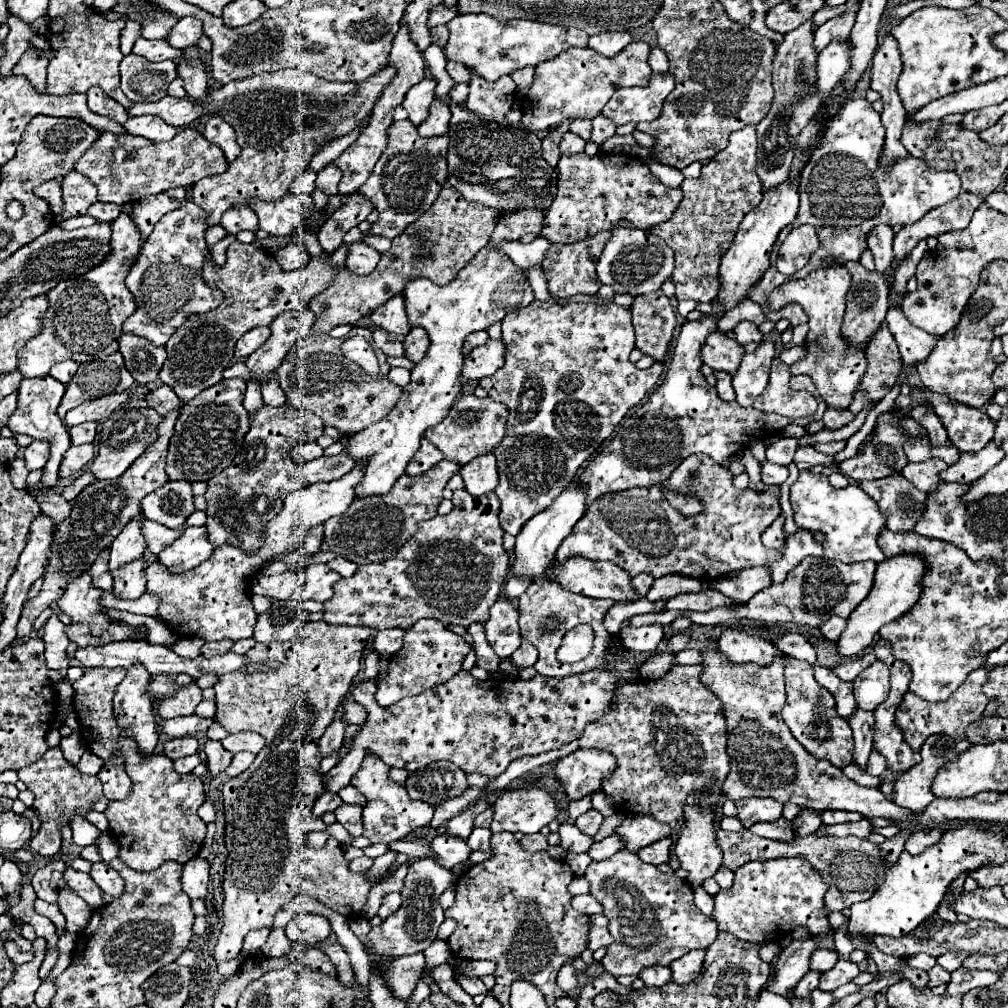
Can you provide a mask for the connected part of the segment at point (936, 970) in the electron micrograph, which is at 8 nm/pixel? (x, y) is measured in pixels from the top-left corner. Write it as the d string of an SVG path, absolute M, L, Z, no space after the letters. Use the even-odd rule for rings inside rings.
M935 964L931 970L927 970L927 976L929 976L929 988L949 982L949 972L943 970L939 964Z

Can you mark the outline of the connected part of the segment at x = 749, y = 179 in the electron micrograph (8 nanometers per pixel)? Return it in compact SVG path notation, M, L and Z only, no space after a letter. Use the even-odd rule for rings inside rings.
M745 126L741 132L733 132L729 138L729 146L701 168L699 178L683 180L683 200L673 218L651 228L651 232L663 238L667 246L675 252L675 270L671 280L677 286L677 300L715 300L719 288L719 258L729 250L729 244L733 242L743 216L751 212L763 198L761 182L755 174L755 150L757 136L753 126Z

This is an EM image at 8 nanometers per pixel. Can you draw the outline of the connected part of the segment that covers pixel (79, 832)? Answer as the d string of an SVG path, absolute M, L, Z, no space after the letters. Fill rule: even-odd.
M75 814L73 822L71 822L71 830L73 830L73 842L77 846L91 846L97 838L99 838L99 830L81 814Z

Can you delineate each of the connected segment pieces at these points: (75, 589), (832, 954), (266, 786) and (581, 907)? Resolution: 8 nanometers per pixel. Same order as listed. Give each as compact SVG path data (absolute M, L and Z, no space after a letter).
M85 572L79 576L79 580L69 582L69 588L65 588L65 594L57 604L73 624L87 624L91 626L91 634L99 636L111 622L107 614L99 612L101 594L103 592L93 586L91 576Z
M819 948L813 952L811 956L811 970L817 970L817 972L827 972L831 970L835 964L837 964L839 956L835 950L827 950L827 948Z
M323 620L309 622L289 642L255 644L247 652L249 664L269 664L269 660L273 660L279 664L275 670L253 674L231 672L221 676L221 680L213 686L217 702L215 720L229 732L253 730L267 740L263 752L257 754L249 770L241 772L241 776L229 778L221 788L227 822L225 846L229 854L223 880L223 928L217 938L217 946L213 948L213 958L217 962L227 962L235 958L241 952L243 938L249 930L263 926L271 928L277 910L297 894L309 894L347 918L361 916L363 912L367 894L371 890L365 874L353 874L349 870L343 848L335 838L331 838L331 842L325 842L323 848L315 850L307 846L307 834L327 828L321 818L311 814L317 796L325 790L321 774L317 772L321 762L317 756L317 744L327 726L333 722L337 706L343 702L345 694L353 684L353 678L361 668L363 648L371 632L373 630L359 626L331 626Z
M591 894L575 896L575 898L573 898L573 908L577 908L577 910L583 912L583 914L599 914L599 912L603 910L601 904L599 904Z

